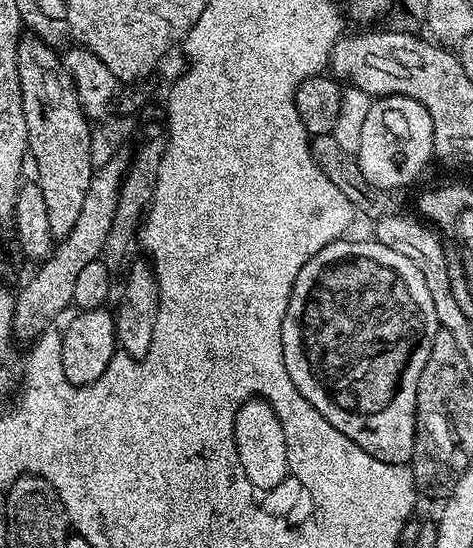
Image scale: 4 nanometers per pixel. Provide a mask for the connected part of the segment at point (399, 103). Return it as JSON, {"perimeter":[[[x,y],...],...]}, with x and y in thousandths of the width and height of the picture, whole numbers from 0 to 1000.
{"perimeter":[[[805,177],[786,182],[772,224],[763,234],[763,261],[755,277],[755,292],[772,327],[797,345],[812,349],[837,349],[850,338],[877,330],[886,314],[903,301],[903,292],[915,286],[920,255],[915,254],[915,224],[907,203],[882,188],[871,177]]]}

